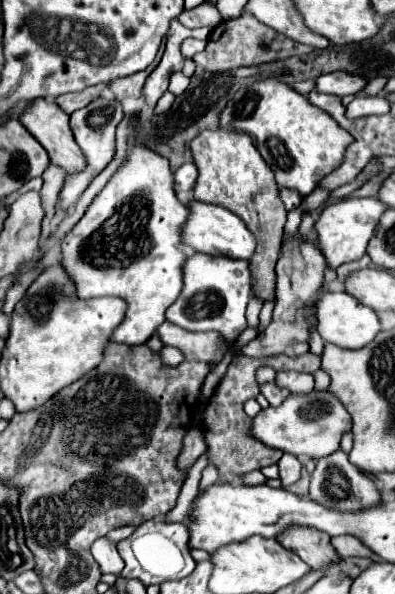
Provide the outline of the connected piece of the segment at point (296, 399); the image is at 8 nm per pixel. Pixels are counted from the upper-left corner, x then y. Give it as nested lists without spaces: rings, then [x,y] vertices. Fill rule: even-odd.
[[[311,390],[307,394],[291,394],[277,408],[269,406],[267,410],[261,410],[253,420],[251,434],[271,448],[279,448],[295,456],[323,458],[339,450],[341,436],[349,430],[351,430],[351,416],[343,408],[339,398],[329,390],[321,392]]]

